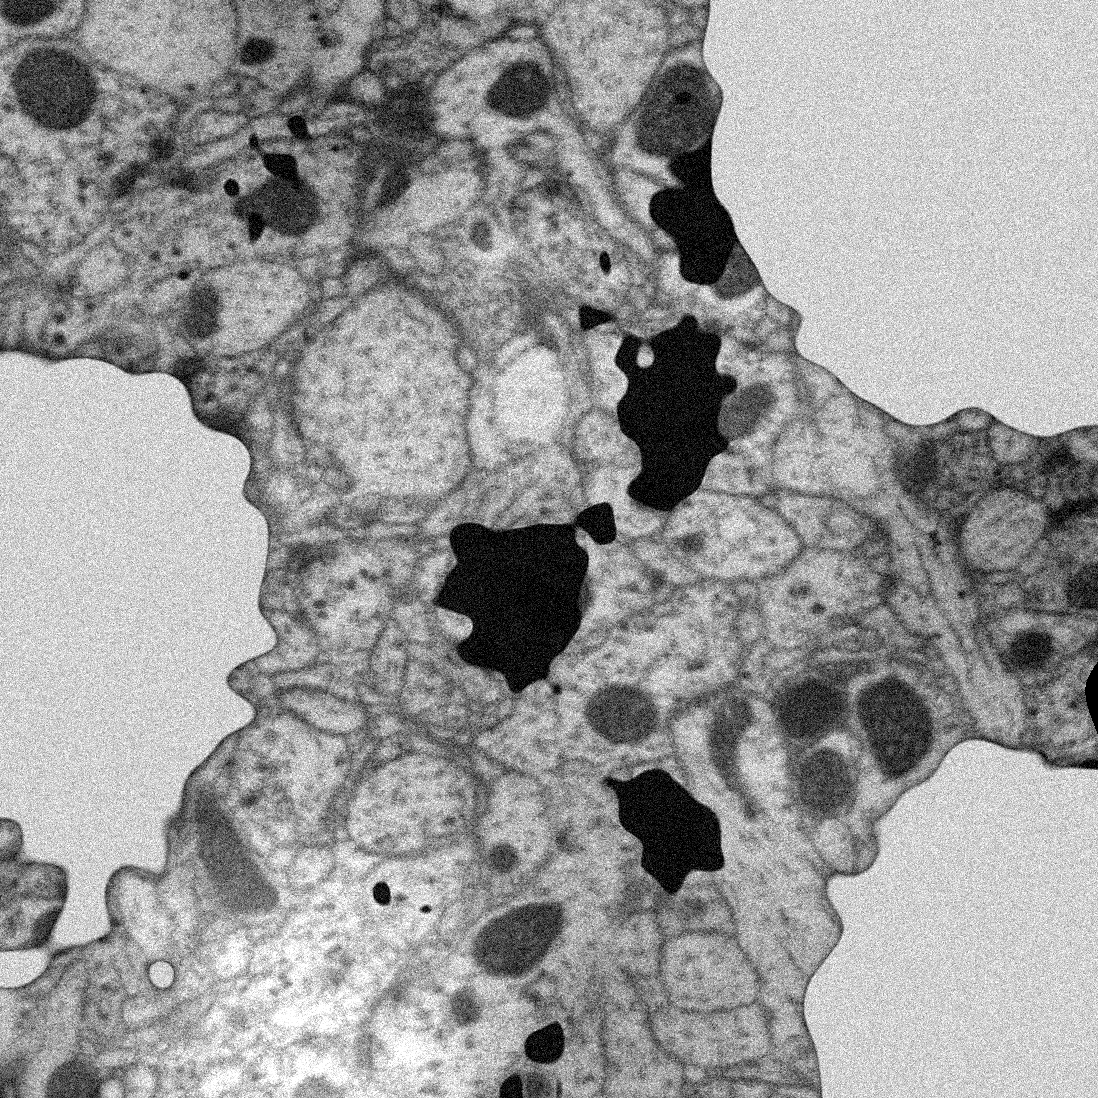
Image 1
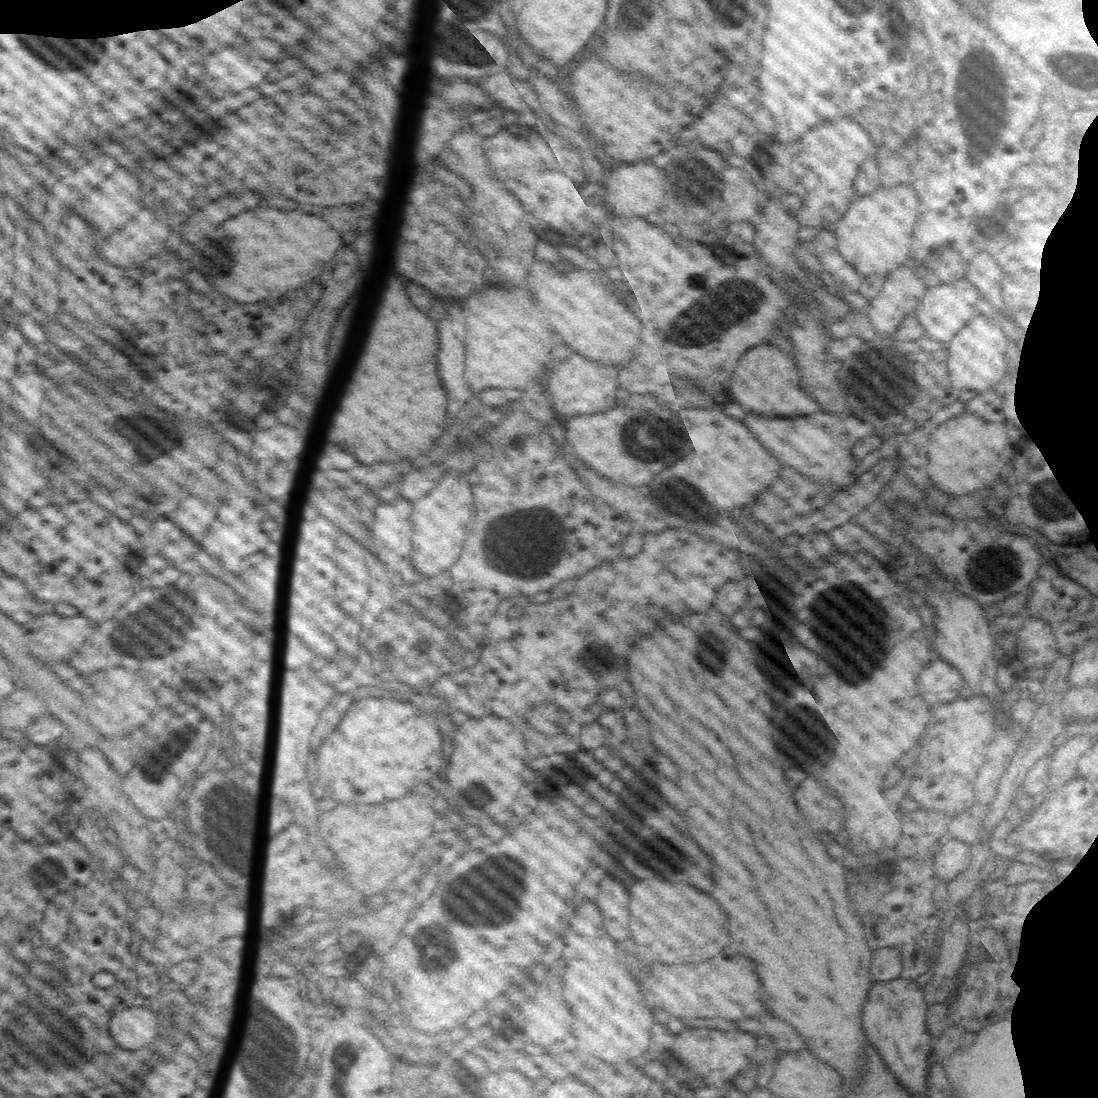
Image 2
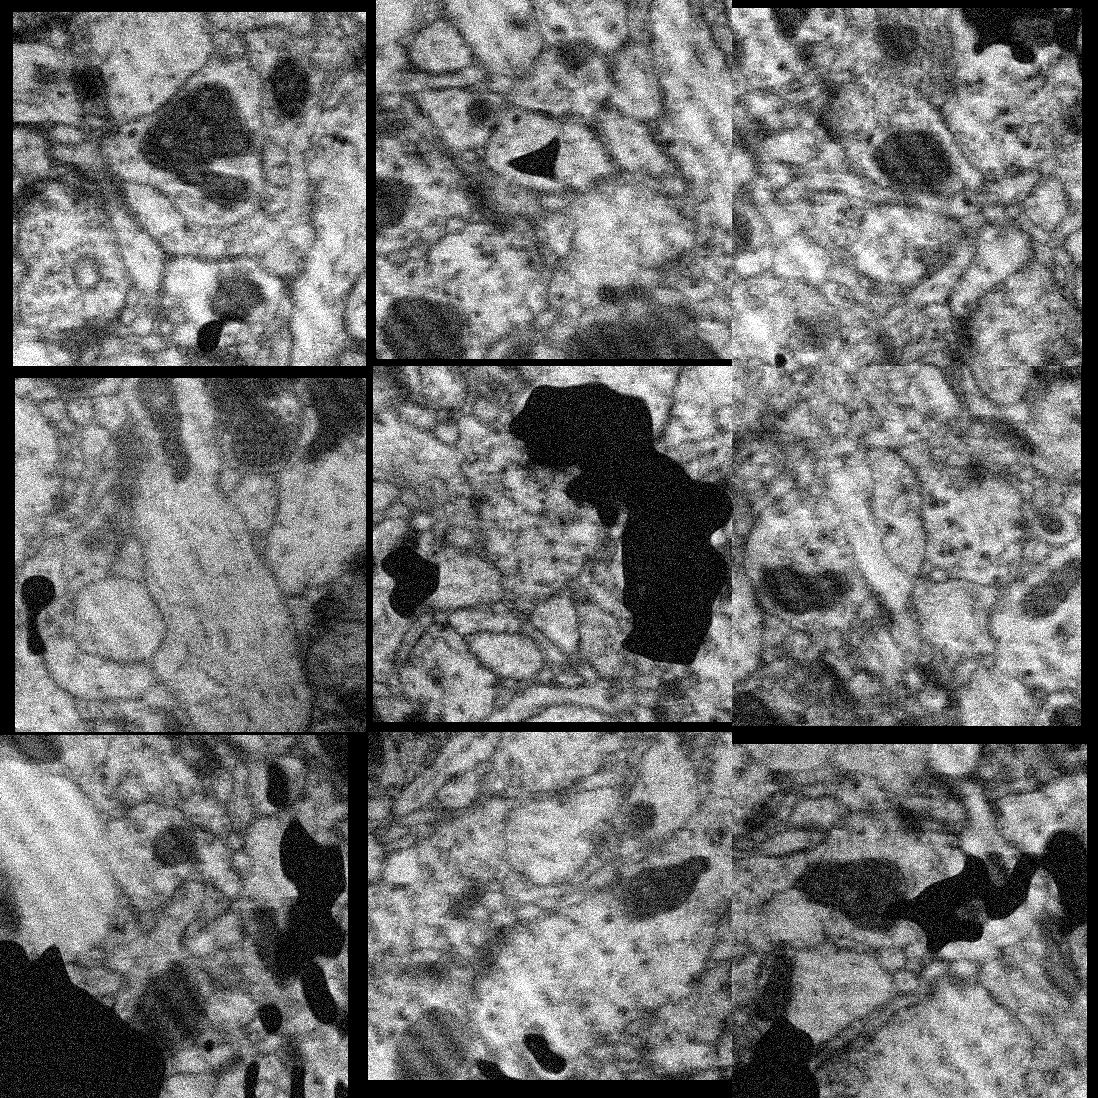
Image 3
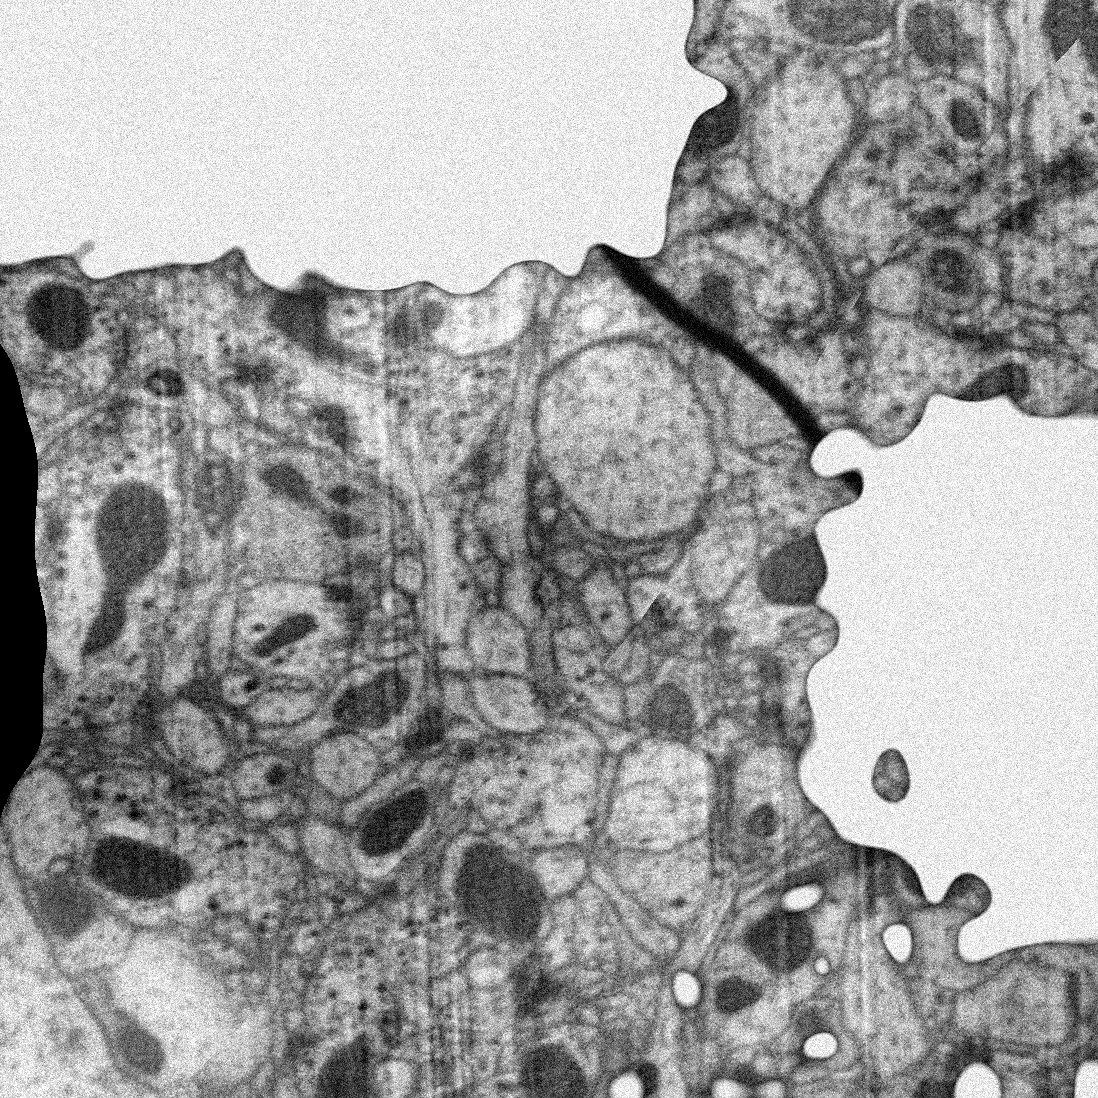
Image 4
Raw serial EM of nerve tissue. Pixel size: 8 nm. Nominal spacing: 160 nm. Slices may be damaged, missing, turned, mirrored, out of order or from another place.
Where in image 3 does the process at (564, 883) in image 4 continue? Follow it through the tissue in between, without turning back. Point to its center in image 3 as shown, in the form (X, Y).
(460, 792)

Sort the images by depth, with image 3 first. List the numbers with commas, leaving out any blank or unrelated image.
3, 1, 2, 4

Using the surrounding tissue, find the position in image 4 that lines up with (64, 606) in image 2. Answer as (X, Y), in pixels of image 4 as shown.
(290, 684)

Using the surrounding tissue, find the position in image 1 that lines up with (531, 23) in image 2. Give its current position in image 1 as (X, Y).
(585, 117)

